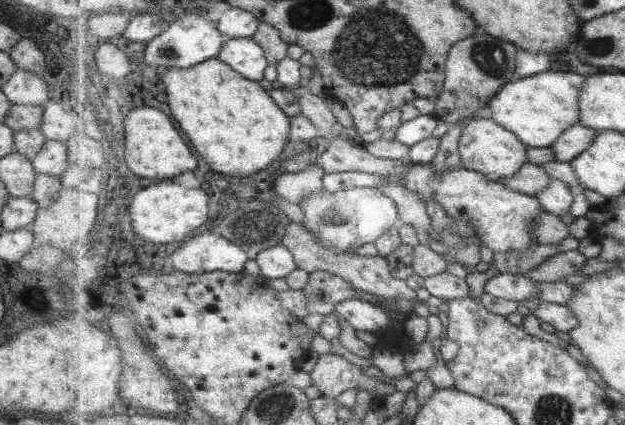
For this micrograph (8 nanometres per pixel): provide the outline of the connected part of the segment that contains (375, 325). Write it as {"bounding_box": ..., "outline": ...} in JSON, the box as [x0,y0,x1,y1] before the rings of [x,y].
{"bounding_box":[335,297,390,333],"outline":[[[357,297],[337,303],[335,313],[344,318],[355,330],[375,333],[390,326],[389,316],[383,308]]]}

